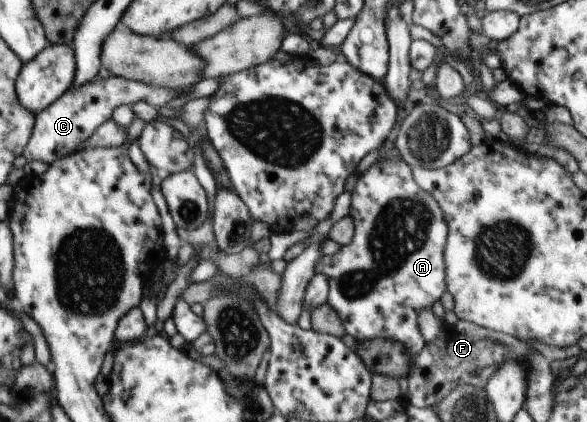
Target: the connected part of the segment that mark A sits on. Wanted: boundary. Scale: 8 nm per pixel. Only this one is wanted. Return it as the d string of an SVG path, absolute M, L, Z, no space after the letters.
M380 158L371 164L355 181L354 189L350 192L348 216L350 216L353 225L353 234L350 238L350 243L339 246L338 251L332 255L320 256L317 259L317 263L314 264L313 273L322 274L328 280L327 304L339 317L341 324L343 325L344 333L353 337L357 343L362 342L363 340L371 340L372 338L380 337L383 340L394 340L395 342L402 344L407 351L411 353L409 361L412 363L410 363L410 367L408 367L409 372L410 369L412 369L413 361L417 356L417 353L425 346L417 326L417 313L420 309L430 308L436 299L440 299L440 295L442 295L444 289L446 289L446 287L444 287L445 262L443 259L444 241L446 241L446 223L444 223L441 209L438 207L436 201L430 197L430 194L425 192L416 182L416 178L412 174L409 164L401 158L396 158L395 160L390 160L386 163L384 158Z

